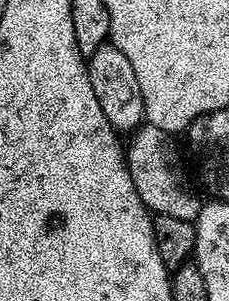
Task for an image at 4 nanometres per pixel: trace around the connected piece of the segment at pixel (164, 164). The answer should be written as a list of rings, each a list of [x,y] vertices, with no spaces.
[[[143,123],[131,133],[126,144],[128,169],[130,178],[134,178],[134,190],[138,190],[138,198],[148,207],[149,212],[161,216],[170,214],[173,218],[186,218],[195,221],[200,213],[201,197],[196,197],[184,168],[180,165],[180,152],[172,148],[169,133],[158,130],[158,126]]]

